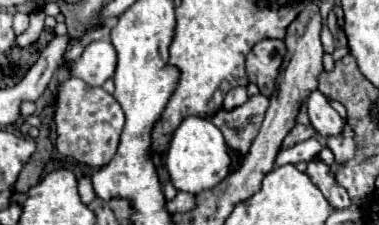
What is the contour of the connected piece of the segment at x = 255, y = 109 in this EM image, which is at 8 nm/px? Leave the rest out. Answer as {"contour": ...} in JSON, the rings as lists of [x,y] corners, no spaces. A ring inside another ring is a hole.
{"contour":[[[256,94],[244,106],[238,106],[236,110],[230,110],[230,112],[218,110],[212,116],[212,124],[224,134],[224,140],[232,150],[246,154],[262,126],[268,104],[270,102],[266,96]]]}

